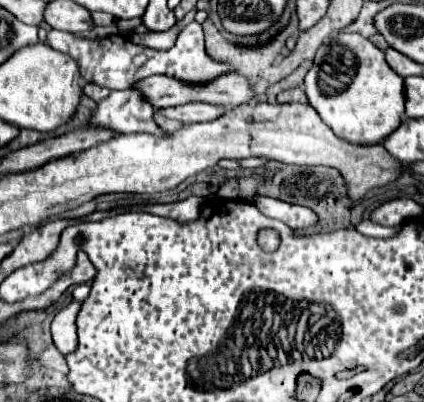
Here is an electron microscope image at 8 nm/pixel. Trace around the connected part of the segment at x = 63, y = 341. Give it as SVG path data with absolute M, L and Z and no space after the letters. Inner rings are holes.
M72 301L68 307L64 307L52 321L52 339L60 353L72 351L78 343L76 339L76 313L78 313L76 301Z

